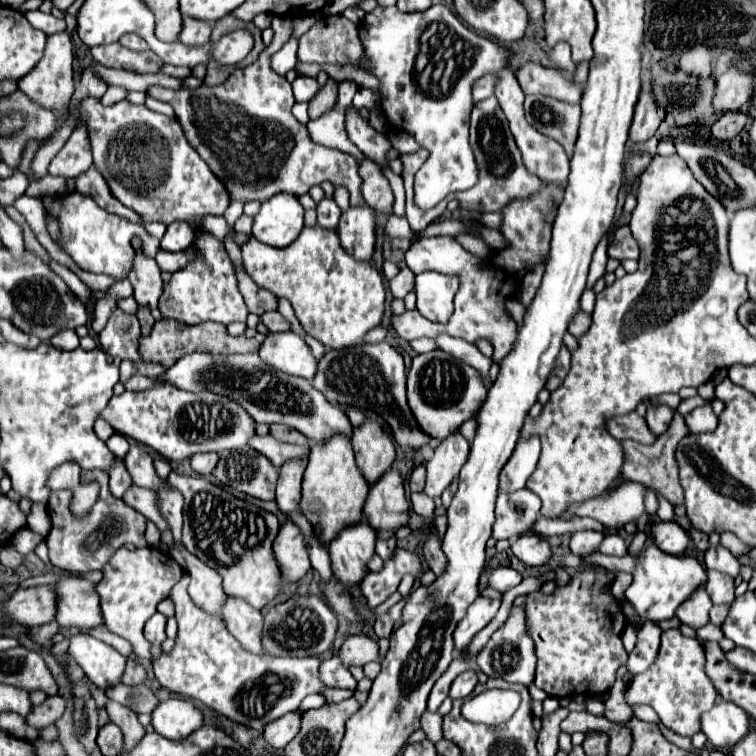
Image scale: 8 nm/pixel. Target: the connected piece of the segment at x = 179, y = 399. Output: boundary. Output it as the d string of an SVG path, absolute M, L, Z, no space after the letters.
M155 384L141 392L125 390L121 396L113 396L109 400L109 406L101 412L101 418L107 420L115 432L141 442L159 452L165 460L175 462L187 460L199 452L243 448L255 436L255 420L235 400L207 390L193 394L171 384Z

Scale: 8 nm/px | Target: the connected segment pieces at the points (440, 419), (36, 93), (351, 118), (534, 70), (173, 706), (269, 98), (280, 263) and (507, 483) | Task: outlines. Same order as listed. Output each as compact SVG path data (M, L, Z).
M433 350L413 358L411 370L407 374L407 402L419 424L419 428L431 438L447 438L465 420L479 414L487 398L487 388L479 374L471 366L451 358L443 350Z
M66 32L54 33L47 36L45 46L45 58L41 58L39 66L31 70L31 74L23 76L19 80L19 90L23 90L29 98L35 102L47 106L49 110L55 110L59 114L67 112L67 104L73 96L73 44L71 36Z
M349 106L345 110L345 130L347 130L347 136L349 140L359 148L363 150L369 158L373 158L375 162L379 164L387 164L385 160L385 154L387 150L391 148L389 140L385 134L379 134L377 130L373 130L369 126L369 122L359 116L357 108L355 106Z
M529 62L525 68L521 68L517 72L517 80L525 94L543 94L569 104L579 104L583 96L581 84L563 76L559 70L545 68L537 62Z
M169 698L153 710L151 724L161 736L183 740L203 726L203 712L191 700Z
M273 16L271 28L275 30L275 36L259 54L257 62L233 70L227 82L219 86L203 84L195 90L149 86L147 94L175 108L187 142L199 152L211 172L221 178L231 200L263 202L279 192L303 196L311 186L329 180L331 184L349 190L351 206L367 206L361 196L359 162L345 152L311 142L307 128L293 118L291 106L295 104L295 98L291 84L271 68L271 56L291 38L291 18Z
M315 226L315 228L303 228L301 232L307 232L307 238L297 238L291 246L287 246L287 248L283 248L283 250L267 250L265 244L259 244L255 238L251 238L251 240L249 240L247 244L243 244L243 248L241 248L245 270L247 270L247 274L253 278L253 282L255 282L257 286L271 290L275 296L287 298L287 300L293 304L295 316L297 316L297 320L301 322L303 330L305 330L309 336L313 336L315 340L319 340L325 348L327 348L327 346L329 346L329 348L347 348L347 346L361 344L361 342L363 342L363 336L365 336L371 328L375 328L375 326L381 324L381 316L383 316L383 310L385 310L385 286L383 286L383 276L381 276L379 270L375 270L369 262L359 262L359 260L353 260L351 256L347 256L345 250L339 246L339 238L337 238L337 232L335 232L335 230L331 230L331 238L325 238L325 232L323 232L323 236L319 236L317 232L313 232L313 230L317 230L317 228L319 228L319 226Z
M539 438L519 442L499 474L499 492L515 492L525 488L527 478L533 474L541 452Z

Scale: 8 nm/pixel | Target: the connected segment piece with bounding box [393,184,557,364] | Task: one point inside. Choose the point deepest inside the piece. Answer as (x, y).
(479, 312)

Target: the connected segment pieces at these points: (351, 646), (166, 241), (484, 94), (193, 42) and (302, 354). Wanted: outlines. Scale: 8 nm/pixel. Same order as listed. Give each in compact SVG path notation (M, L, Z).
M365 634L349 636L339 650L339 658L343 666L365 666L367 662L379 660L379 644Z
M173 222L167 226L165 236L161 238L161 248L167 252L187 250L193 242L193 230L185 226L185 222Z
M493 74L481 76L481 78L473 84L473 100L475 100L475 102L481 102L481 100L493 96L493 94L495 94L495 86L497 86L497 80L499 80L499 78L493 76Z
M183 18L183 30L179 40L185 46L203 46L209 42L211 24L209 22L195 22L195 18Z
M295 332L267 334L259 348L259 358L275 370L307 380L311 380L317 370L315 356L311 354L305 340Z

